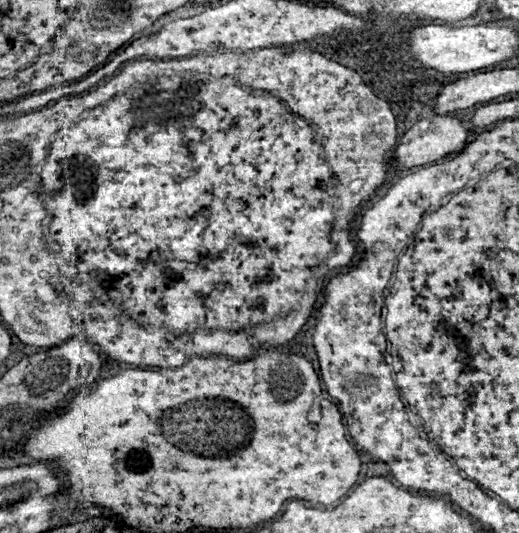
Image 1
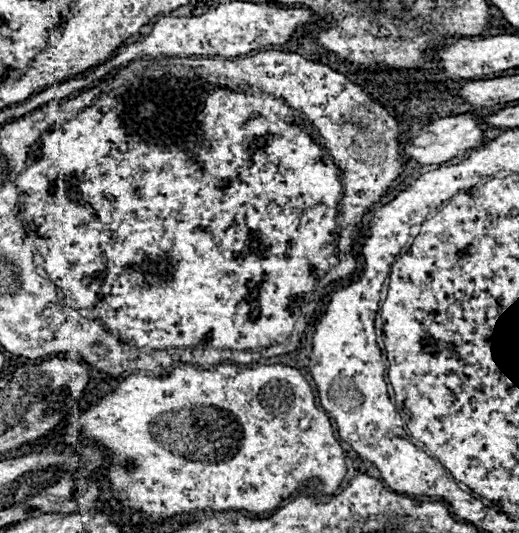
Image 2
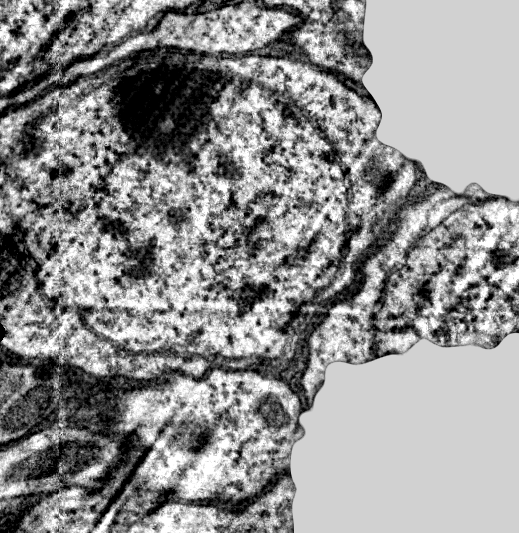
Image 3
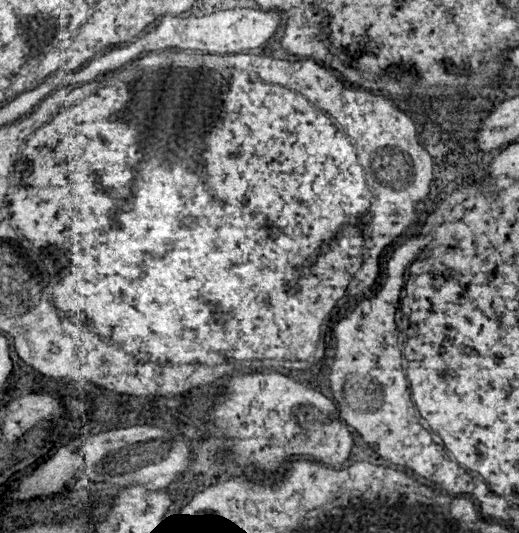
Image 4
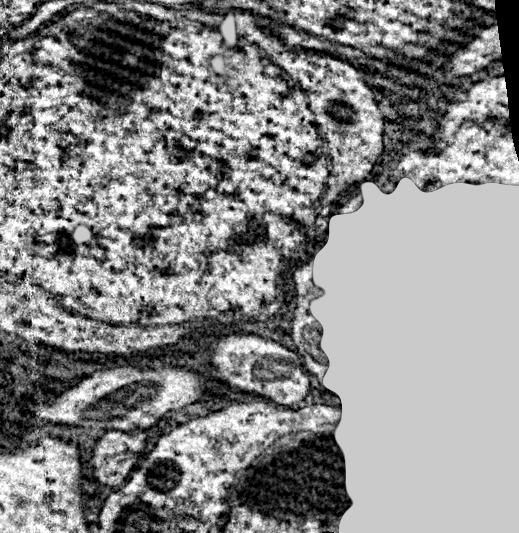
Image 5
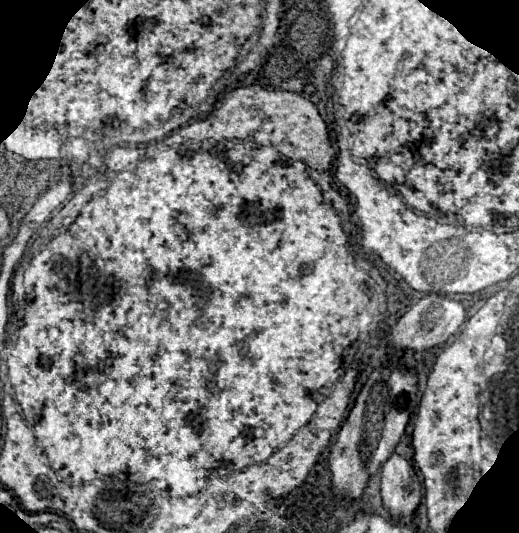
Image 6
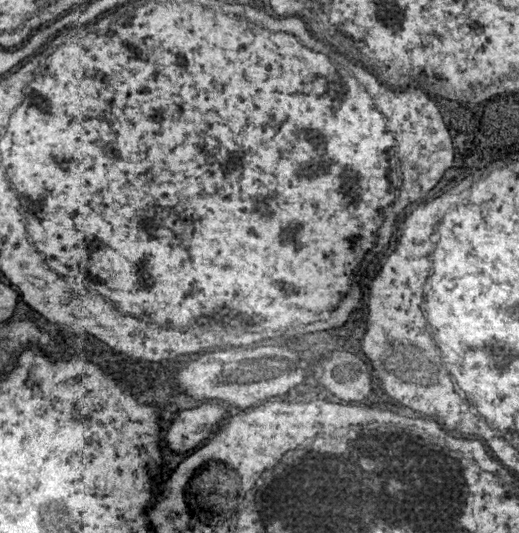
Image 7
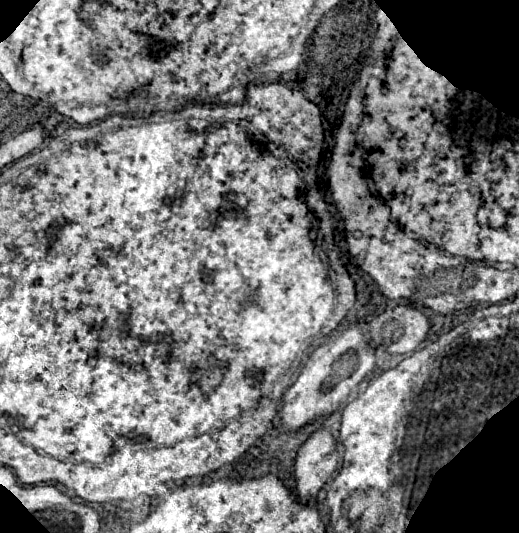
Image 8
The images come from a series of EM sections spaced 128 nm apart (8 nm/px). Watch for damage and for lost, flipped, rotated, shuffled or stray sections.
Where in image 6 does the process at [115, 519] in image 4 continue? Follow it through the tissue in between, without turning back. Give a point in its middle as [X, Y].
[401, 488]

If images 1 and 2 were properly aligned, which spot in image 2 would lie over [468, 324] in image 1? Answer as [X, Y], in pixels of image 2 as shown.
[459, 333]

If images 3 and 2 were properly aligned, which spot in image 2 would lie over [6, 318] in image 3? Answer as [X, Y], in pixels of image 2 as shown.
[16, 330]

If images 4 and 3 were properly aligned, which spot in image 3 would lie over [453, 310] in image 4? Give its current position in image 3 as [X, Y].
[434, 322]

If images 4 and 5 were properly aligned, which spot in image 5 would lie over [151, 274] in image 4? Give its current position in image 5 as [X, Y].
[100, 227]

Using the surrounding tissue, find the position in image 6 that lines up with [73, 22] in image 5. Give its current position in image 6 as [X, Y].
[28, 284]

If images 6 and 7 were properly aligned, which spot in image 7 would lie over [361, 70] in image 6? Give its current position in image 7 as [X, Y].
[505, 182]

